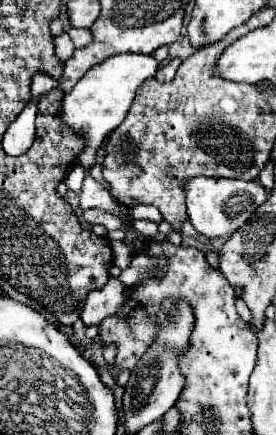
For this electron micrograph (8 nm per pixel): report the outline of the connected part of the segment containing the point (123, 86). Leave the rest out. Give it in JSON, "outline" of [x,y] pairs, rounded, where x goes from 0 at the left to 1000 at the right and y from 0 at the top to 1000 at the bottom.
{"outline":[[[424,124],[409,133],[388,133],[380,143],[330,156],[257,211],[228,225],[228,257],[221,271],[236,285],[264,290],[308,322],[315,340],[286,354],[286,377],[301,386],[337,386],[344,377],[344,349],[366,336],[366,326],[446,280],[460,267],[475,234],[489,225],[489,211],[504,193],[554,179],[576,161],[576,143],[554,129],[525,124]]]}

